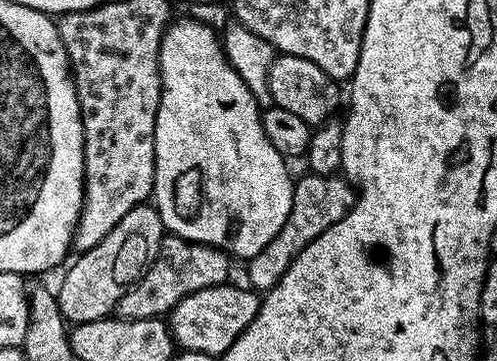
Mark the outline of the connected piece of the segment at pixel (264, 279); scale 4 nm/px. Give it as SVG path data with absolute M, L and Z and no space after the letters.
M309 175L301 177L295 182L292 194L292 206L286 223L282 223L282 231L258 251L258 255L247 258L248 281L247 284L256 291L267 291L276 286L278 279L292 266L292 260L300 254L301 250L318 239L322 231L326 231L334 223L338 223L350 212L358 196L357 190L340 175L334 177L318 177Z

